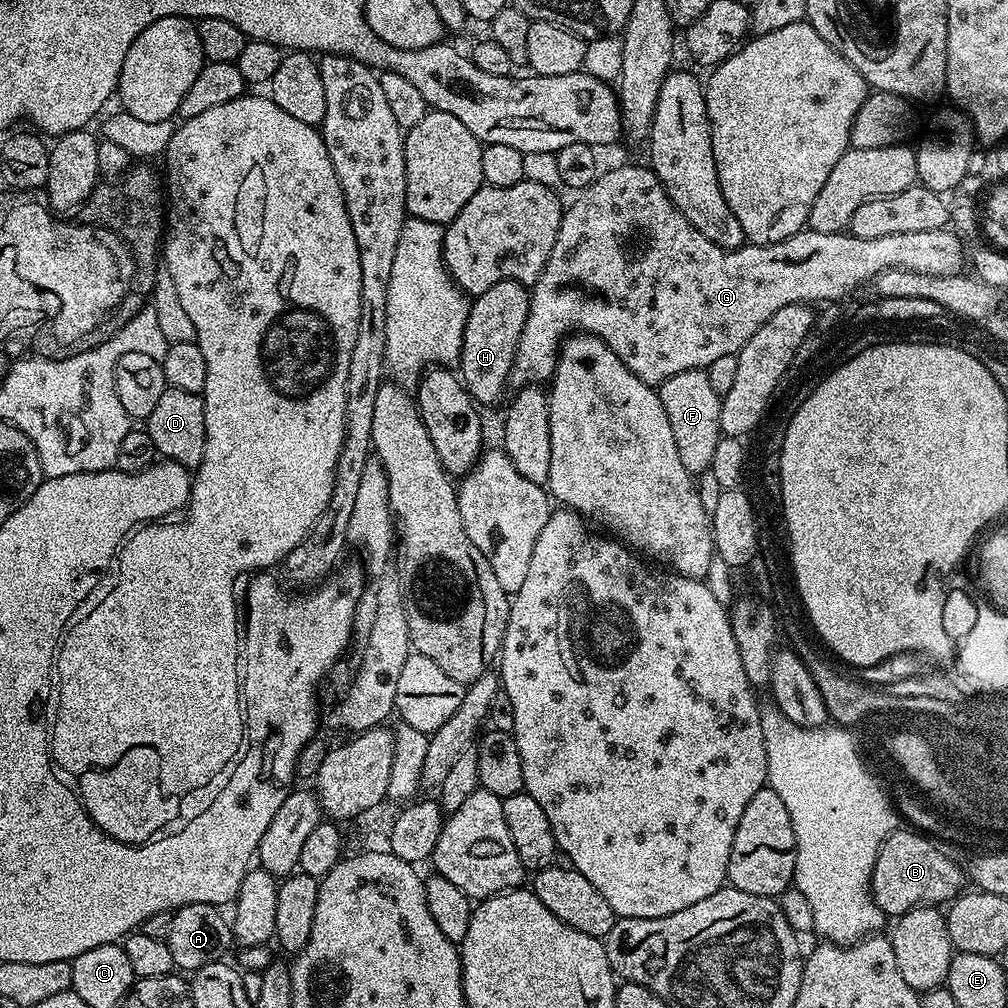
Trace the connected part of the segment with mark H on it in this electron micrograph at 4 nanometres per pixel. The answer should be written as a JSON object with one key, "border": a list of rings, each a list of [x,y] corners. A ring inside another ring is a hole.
{"border":[[[503,280],[471,301],[466,330],[462,334],[458,375],[477,405],[498,403],[504,387],[509,387],[518,338],[522,334],[522,326],[526,326],[530,308],[529,295],[525,285]]]}

